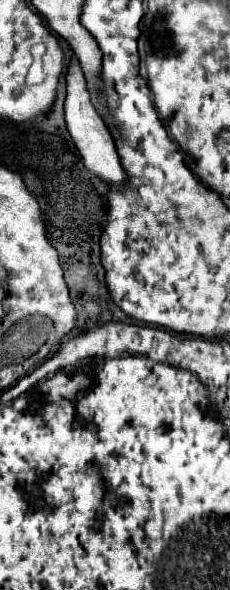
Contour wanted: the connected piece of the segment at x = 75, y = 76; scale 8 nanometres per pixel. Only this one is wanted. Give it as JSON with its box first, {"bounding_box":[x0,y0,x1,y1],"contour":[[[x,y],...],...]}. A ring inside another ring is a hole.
{"bounding_box":[65,60,125,184],"contour":[[[71,60],[69,68],[67,68],[67,98],[65,98],[65,122],[67,122],[67,130],[85,162],[85,166],[97,174],[99,178],[103,178],[107,184],[123,184],[125,182],[125,172],[119,164],[119,154],[117,148],[113,144],[111,132],[107,130],[103,118],[99,116],[99,112],[95,110],[93,102],[91,102],[91,94],[87,88],[87,80],[83,76],[83,70],[79,66],[77,60]]]}

